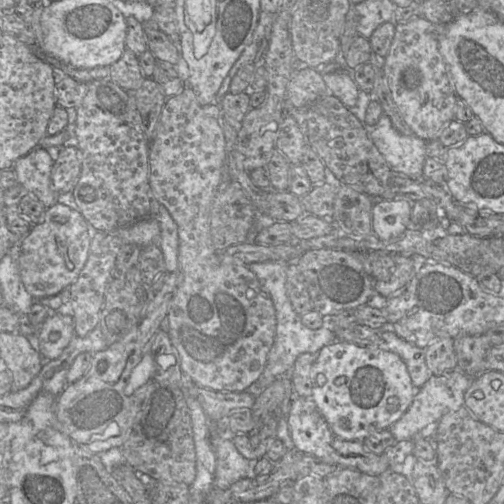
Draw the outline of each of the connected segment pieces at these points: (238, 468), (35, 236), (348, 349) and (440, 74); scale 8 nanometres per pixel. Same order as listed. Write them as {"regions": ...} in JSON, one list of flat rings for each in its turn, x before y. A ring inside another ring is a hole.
{"regions":[[[223,439,214,448,216,455,216,469,214,475,214,489,226,490,236,481,255,477,253,463,245,459,235,448,231,439]],[[60,202,45,208,41,220,19,243,19,274,28,294,37,301,69,288,87,261,90,242,88,222,78,209]],[[336,340,316,354,311,367,311,399,332,432,346,441,363,441,370,434,390,428,413,401,417,389,399,355]],[[423,16,395,23,388,54,380,61,392,98,413,134,425,141,438,140,442,130,455,119,457,95,439,52,439,27]]]}

